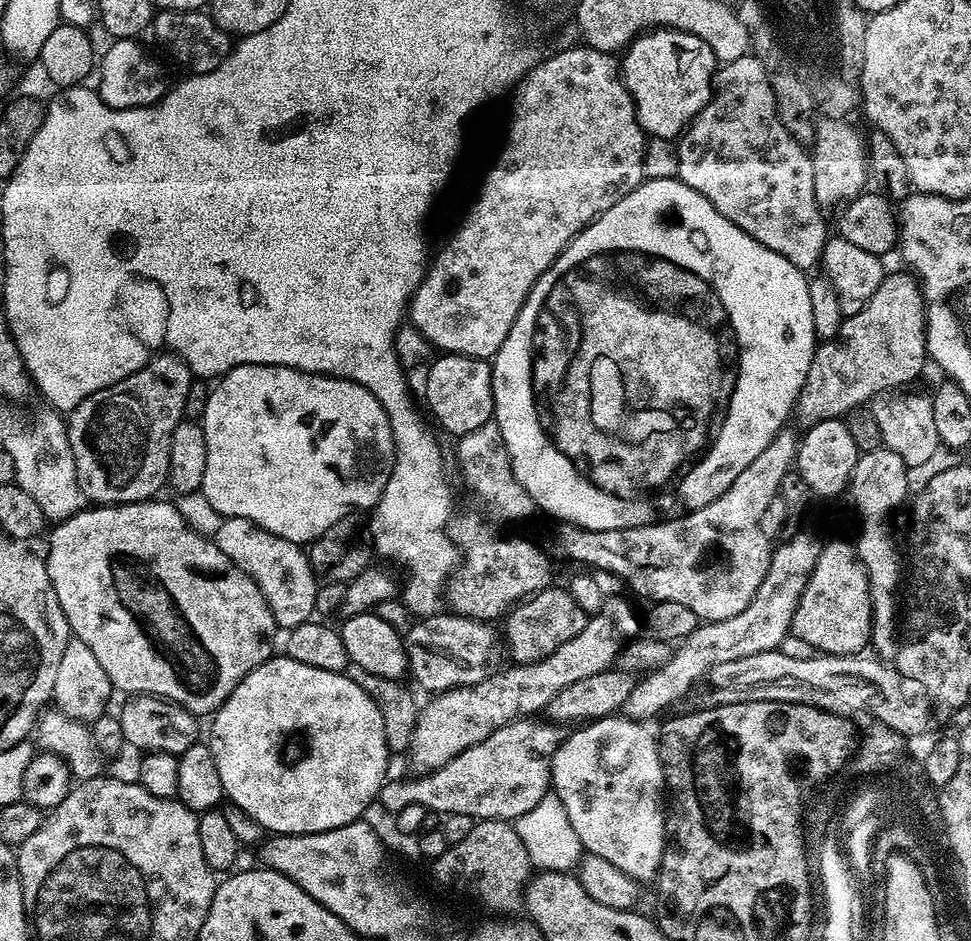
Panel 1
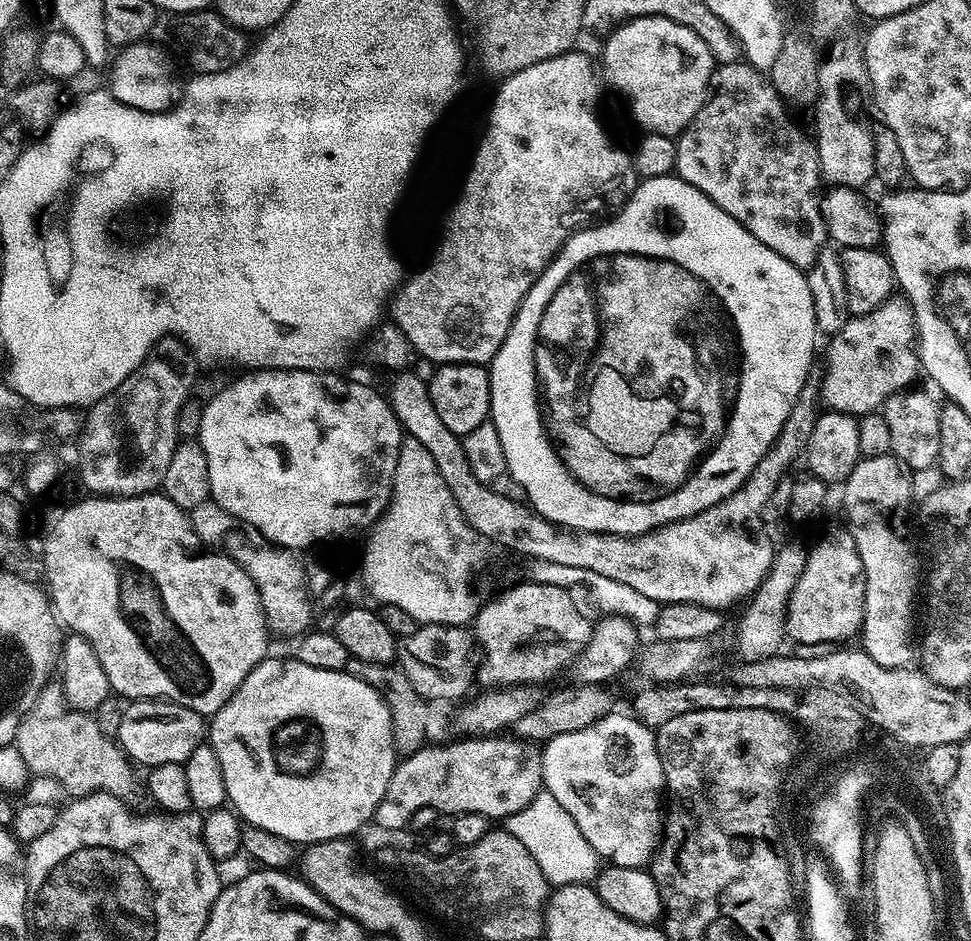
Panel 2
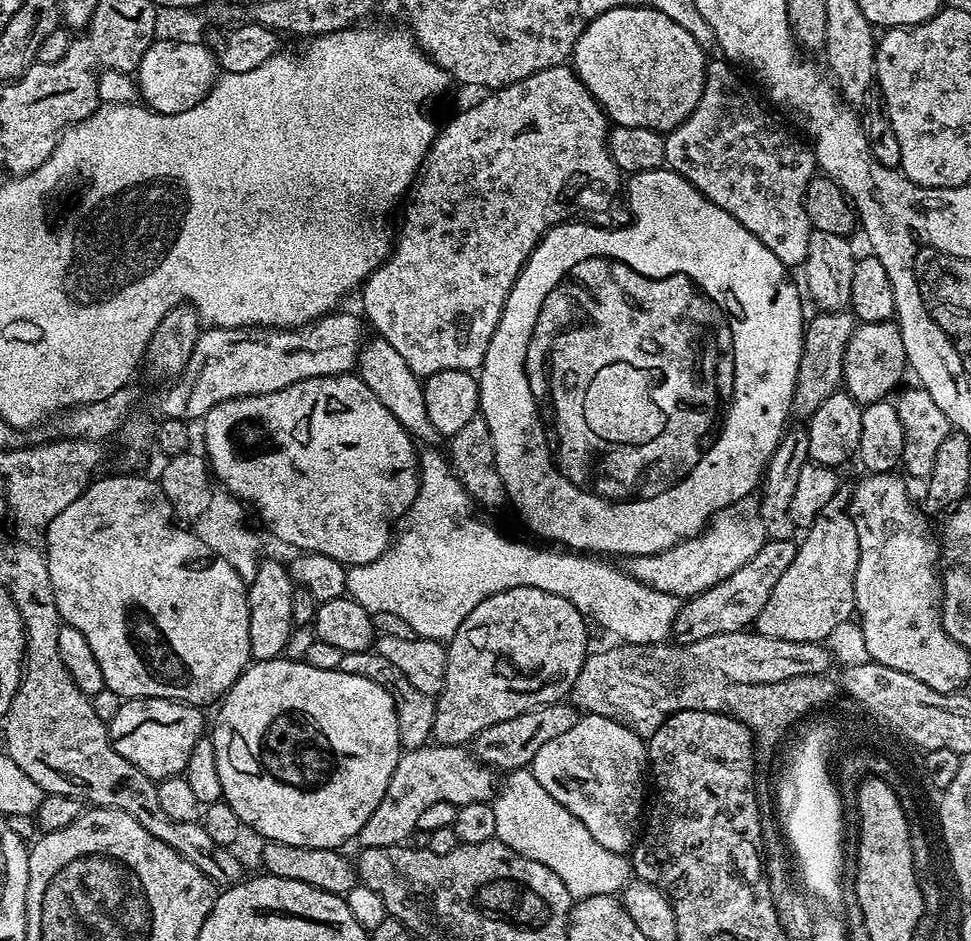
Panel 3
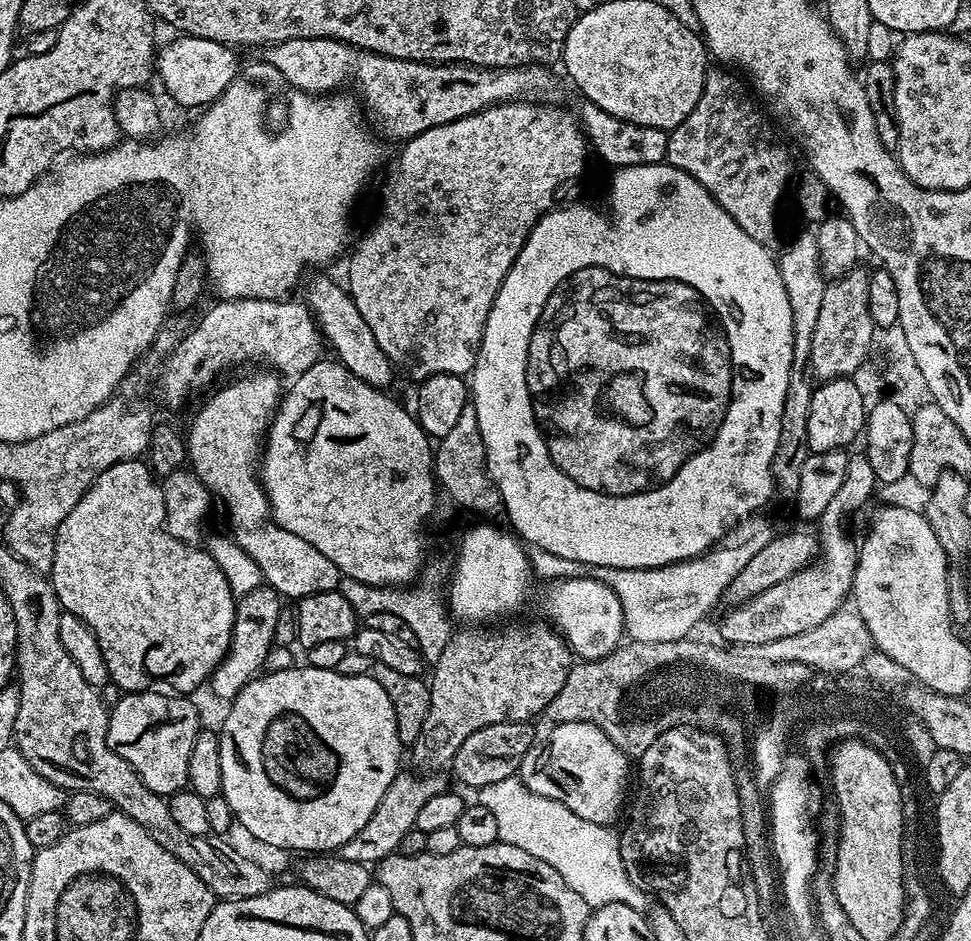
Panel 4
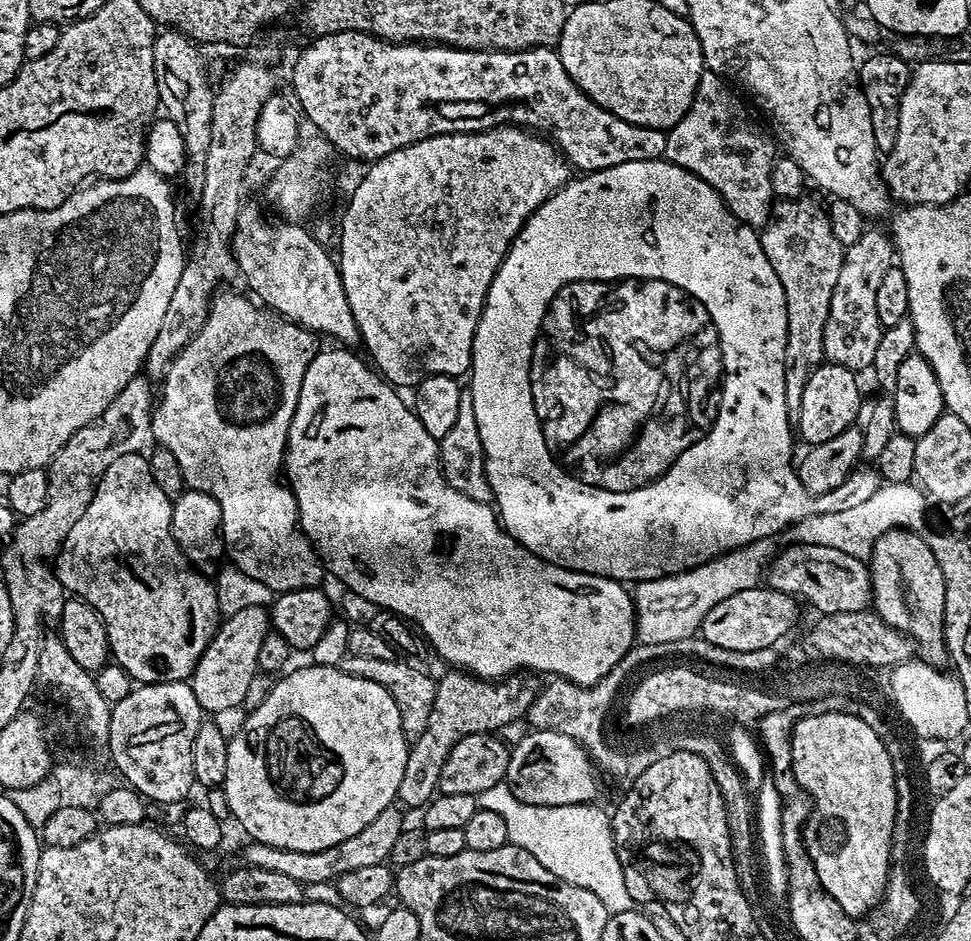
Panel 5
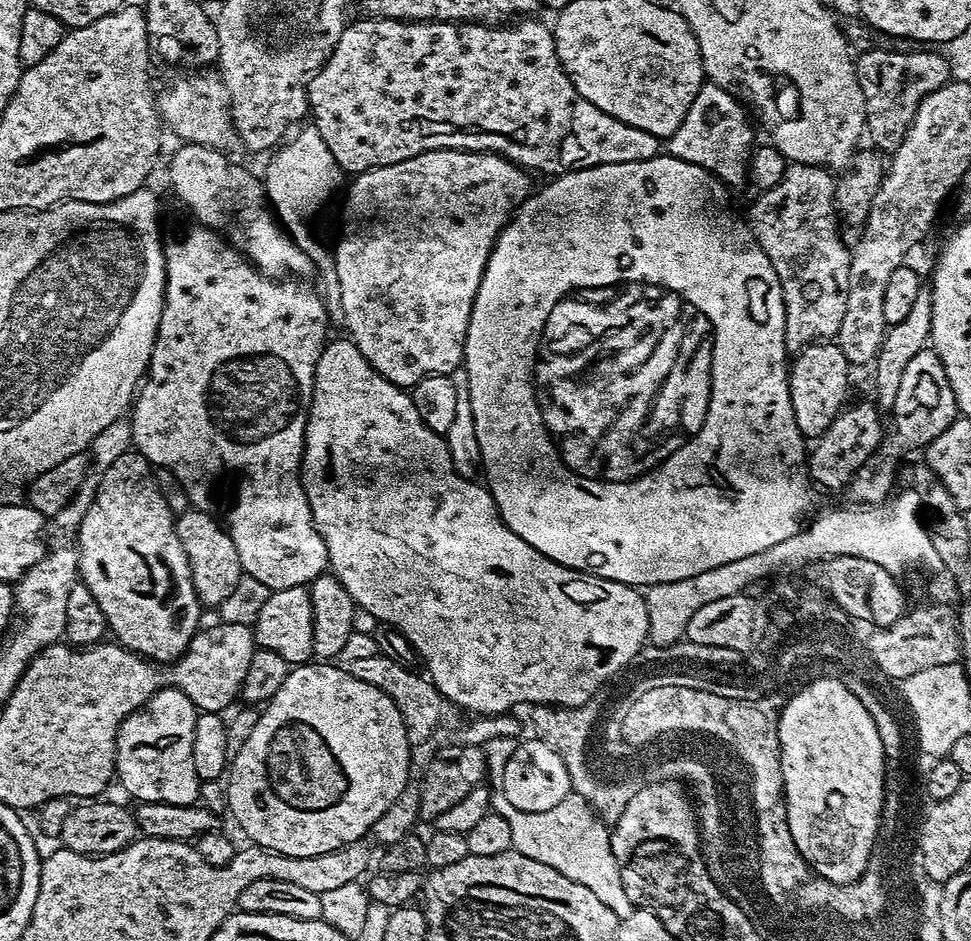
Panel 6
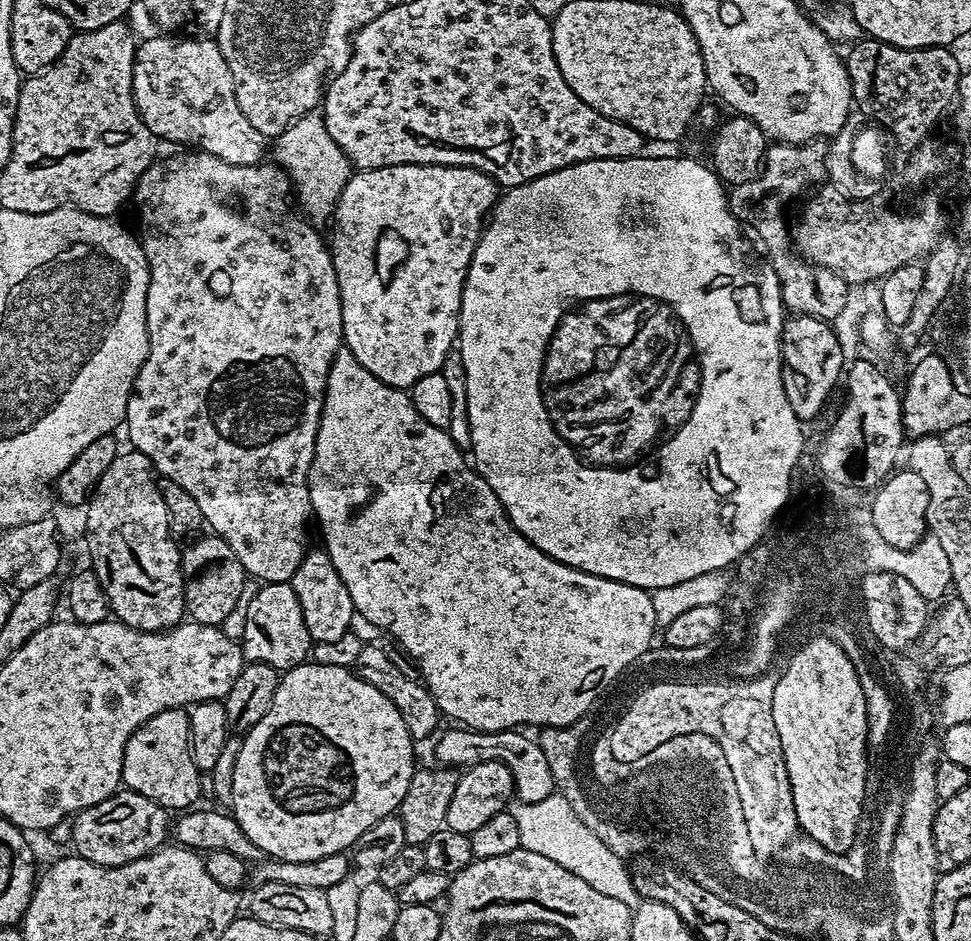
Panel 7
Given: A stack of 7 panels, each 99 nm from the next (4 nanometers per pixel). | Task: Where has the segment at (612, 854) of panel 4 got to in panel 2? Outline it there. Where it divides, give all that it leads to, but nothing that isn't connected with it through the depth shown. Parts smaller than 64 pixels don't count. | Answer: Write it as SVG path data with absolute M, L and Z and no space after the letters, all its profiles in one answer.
M542 790L522 810L507 817L506 831L514 834L526 850L530 850L530 858L538 862L542 874L548 880L549 885L559 886L562 884L588 884L595 881L602 868L602 861L596 852L586 842L582 830L562 810L558 798L554 798L546 790Z

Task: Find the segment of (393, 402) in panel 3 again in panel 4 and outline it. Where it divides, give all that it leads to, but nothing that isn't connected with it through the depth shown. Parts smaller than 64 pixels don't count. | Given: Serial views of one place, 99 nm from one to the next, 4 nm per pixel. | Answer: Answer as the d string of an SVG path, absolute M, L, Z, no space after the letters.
M320 276L308 284L308 297L306 303L312 309L312 315L316 317L317 325L327 343L336 350L335 359L346 365L350 371L362 382L370 386L384 390L389 386L394 373L392 359L384 353L382 346L378 344L378 338L374 338L374 330L366 323L366 318L358 314L358 306L352 300L343 283L335 284L328 276Z

